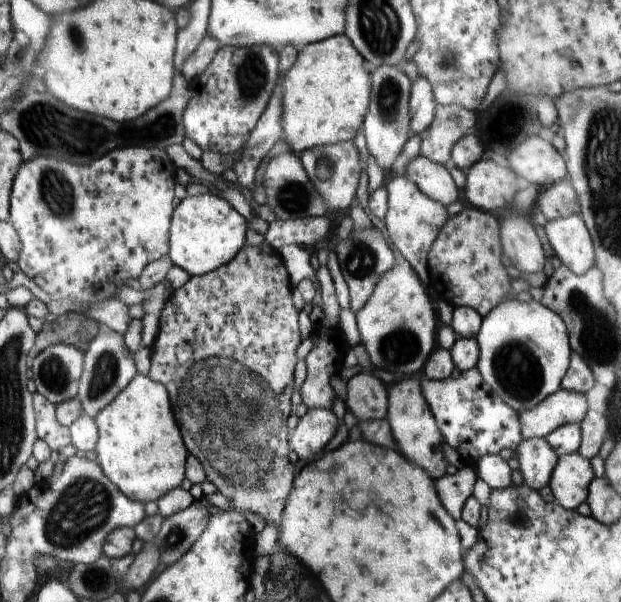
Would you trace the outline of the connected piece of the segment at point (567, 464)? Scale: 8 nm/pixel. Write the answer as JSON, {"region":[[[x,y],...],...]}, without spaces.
{"region":[[[580,451],[561,456],[548,486],[562,508],[575,510],[582,502],[586,502],[588,485],[594,478],[592,467]]]}

